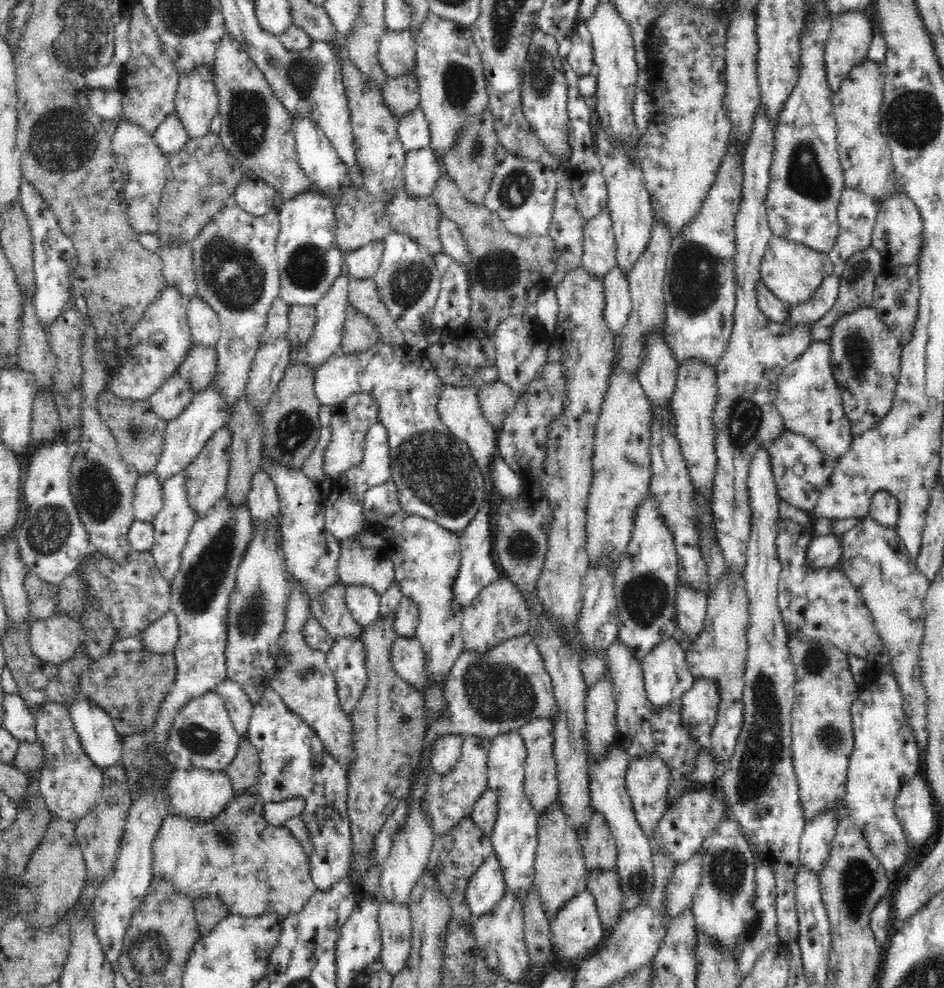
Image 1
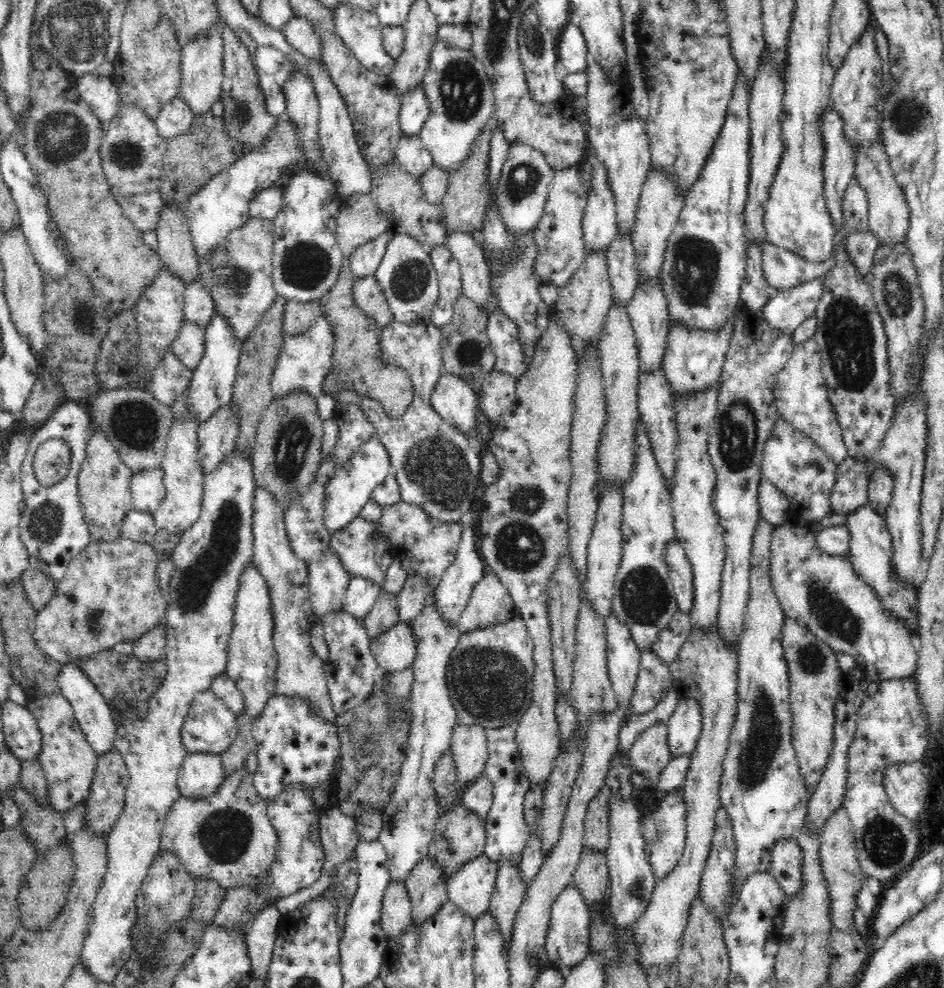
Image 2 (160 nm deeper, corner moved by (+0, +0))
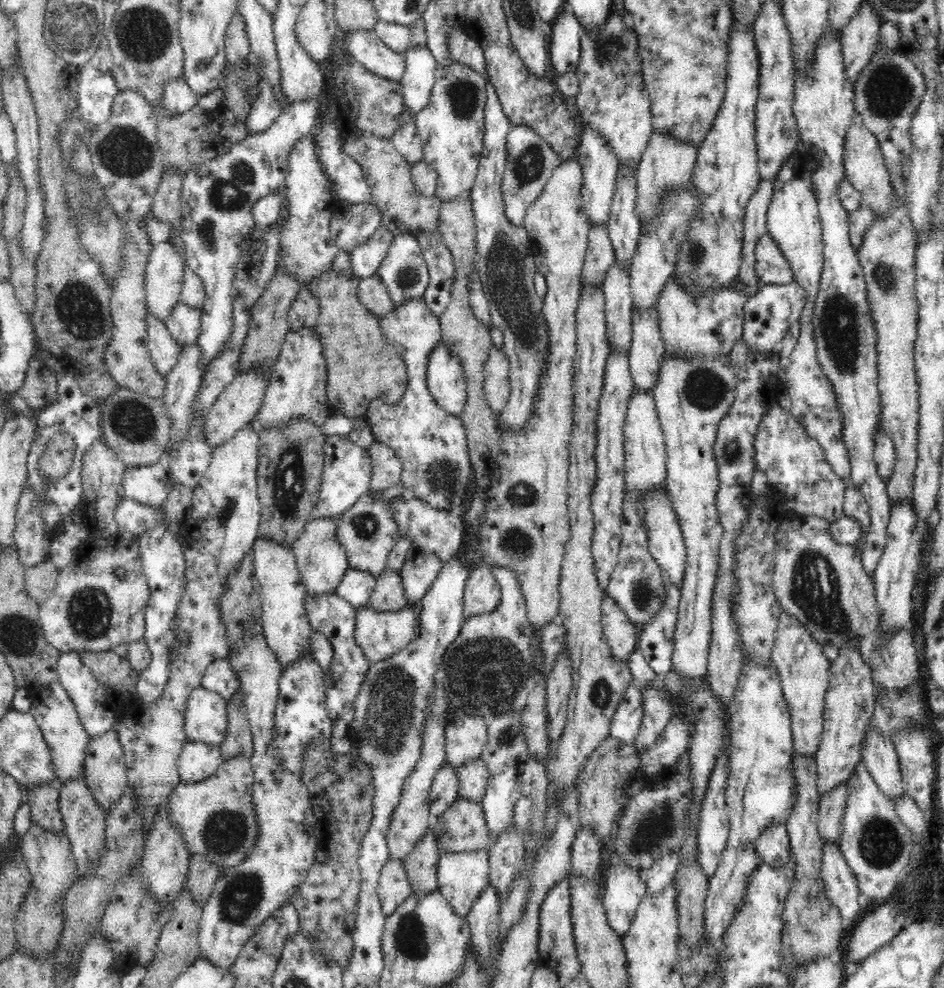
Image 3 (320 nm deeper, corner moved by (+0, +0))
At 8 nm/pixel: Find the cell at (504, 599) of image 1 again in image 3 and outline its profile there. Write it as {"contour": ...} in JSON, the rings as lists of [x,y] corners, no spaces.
{"contour":[[[484,564],[472,568],[463,594],[464,616],[488,614],[492,612],[501,599],[501,588],[490,566]]]}

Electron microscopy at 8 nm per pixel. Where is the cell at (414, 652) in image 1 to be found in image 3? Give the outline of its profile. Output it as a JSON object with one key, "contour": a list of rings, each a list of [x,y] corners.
{"contour":[[[410,604],[395,612],[376,611],[370,605],[362,605],[356,608],[354,640],[371,663],[386,660],[417,637],[418,613],[418,609]]]}

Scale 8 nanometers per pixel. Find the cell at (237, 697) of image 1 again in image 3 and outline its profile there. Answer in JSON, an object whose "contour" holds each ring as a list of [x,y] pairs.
{"contour":[[[228,658],[216,659],[206,667],[201,685],[226,700],[231,699],[236,690],[240,689],[240,681],[230,665]]]}

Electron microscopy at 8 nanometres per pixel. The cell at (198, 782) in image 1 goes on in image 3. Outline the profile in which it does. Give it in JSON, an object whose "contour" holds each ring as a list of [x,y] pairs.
{"contour":[[[187,739],[177,760],[181,782],[200,782],[212,776],[223,761],[221,747]]]}

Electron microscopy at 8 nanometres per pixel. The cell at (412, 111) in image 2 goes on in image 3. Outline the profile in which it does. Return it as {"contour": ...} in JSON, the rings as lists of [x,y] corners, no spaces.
{"contour":[[[416,45],[405,50],[405,73],[401,86],[406,107],[412,120],[430,101],[436,83],[437,62],[427,45]]]}

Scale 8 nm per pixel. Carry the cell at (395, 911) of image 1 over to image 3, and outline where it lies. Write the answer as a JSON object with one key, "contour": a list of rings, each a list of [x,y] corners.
{"contour":[[[388,857],[381,870],[377,893],[386,917],[390,916],[392,911],[398,910],[412,893],[412,885],[402,859]]]}

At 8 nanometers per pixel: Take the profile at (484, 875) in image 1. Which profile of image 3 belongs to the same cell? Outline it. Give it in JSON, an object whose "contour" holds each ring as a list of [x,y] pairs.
{"contour":[[[471,850],[464,852],[442,853],[437,864],[437,888],[444,898],[448,901],[448,905],[456,911],[456,914],[467,917],[473,902],[480,896],[480,893],[491,884],[489,865],[489,850]]]}

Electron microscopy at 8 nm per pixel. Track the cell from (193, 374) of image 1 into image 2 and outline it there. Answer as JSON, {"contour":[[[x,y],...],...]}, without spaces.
{"contour":[[[184,319],[180,330],[173,338],[171,348],[175,355],[186,365],[194,370],[201,361],[205,349],[205,332],[206,329],[196,323]]]}

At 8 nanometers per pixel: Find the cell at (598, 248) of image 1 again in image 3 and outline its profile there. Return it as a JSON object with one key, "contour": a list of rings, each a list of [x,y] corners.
{"contour":[[[584,124],[575,158],[582,165],[581,191],[583,207],[586,215],[588,215],[588,222],[590,226],[602,226],[602,224],[607,226],[616,186],[616,175],[619,171],[618,157],[612,151],[612,147],[608,145],[608,141],[602,135],[598,135],[598,131]]]}

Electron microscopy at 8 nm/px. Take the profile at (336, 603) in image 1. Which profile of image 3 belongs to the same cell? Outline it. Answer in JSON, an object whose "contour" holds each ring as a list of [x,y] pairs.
{"contour":[[[313,515],[292,546],[300,577],[310,595],[335,592],[349,568],[346,549],[336,539],[336,528],[338,523],[334,519]]]}

